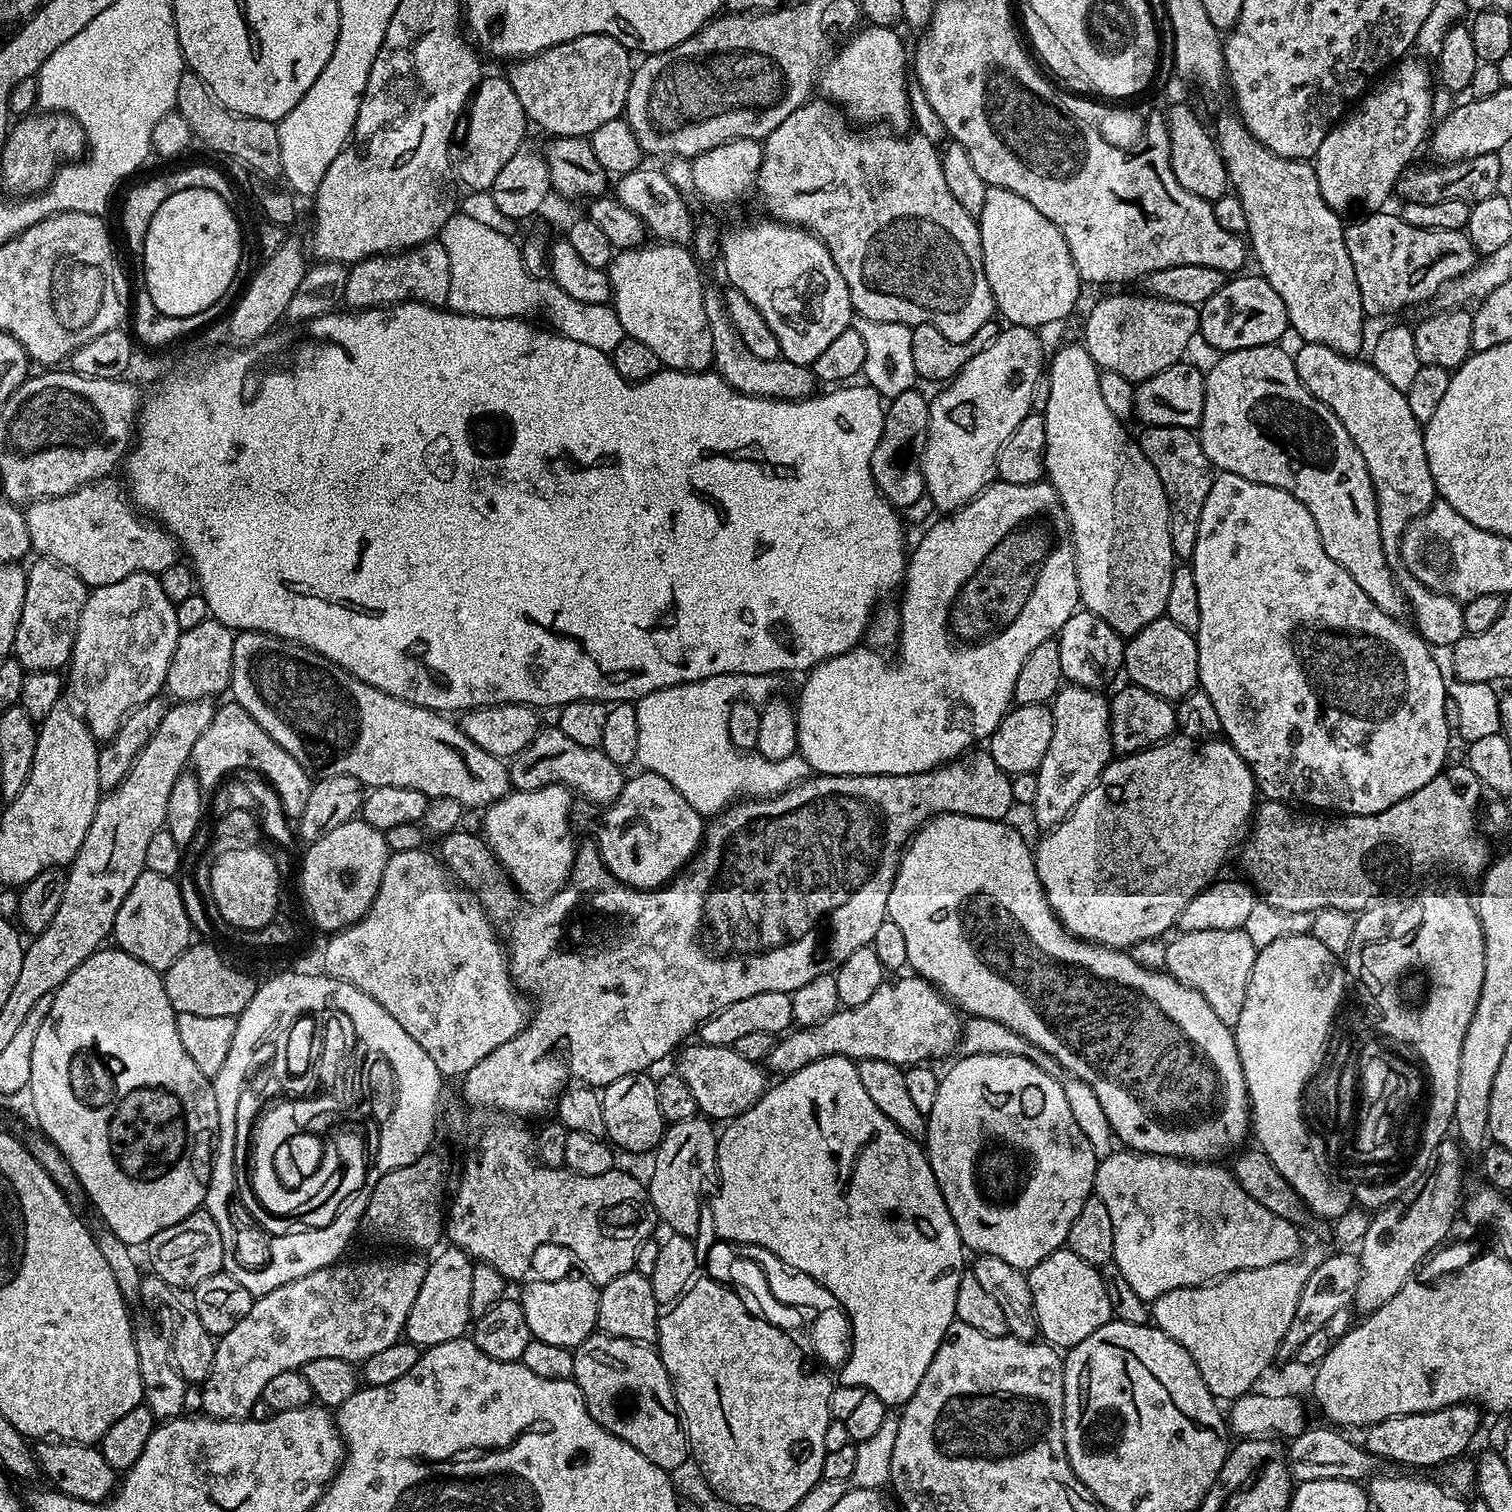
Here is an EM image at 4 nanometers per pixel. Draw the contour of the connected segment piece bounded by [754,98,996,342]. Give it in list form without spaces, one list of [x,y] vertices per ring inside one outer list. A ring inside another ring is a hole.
[[[816,98],[794,110],[794,114],[784,119],[775,130],[770,130],[770,134],[762,141],[764,153],[754,185],[755,195],[760,195],[760,200],[768,211],[765,213],[782,224],[797,224],[800,228],[814,233],[823,242],[826,250],[830,250],[830,258],[834,258],[834,266],[838,266],[838,274],[846,278],[855,315],[865,316],[874,322],[902,323],[909,326],[932,324],[939,332],[946,334],[950,342],[966,342],[966,338],[974,338],[974,334],[978,334],[978,329],[993,319],[996,303],[992,297],[990,282],[986,282],[982,238],[977,217],[962,210],[962,205],[954,199],[954,194],[950,194],[946,186],[946,177],[942,174],[942,162],[937,145],[932,144],[924,134],[904,136],[908,134],[893,134],[888,130],[872,132],[876,130],[857,130],[855,127],[852,127],[853,129],[848,127],[852,126],[842,117],[841,111],[834,104]]]

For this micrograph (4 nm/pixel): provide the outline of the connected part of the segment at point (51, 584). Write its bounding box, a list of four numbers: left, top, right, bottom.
[12,558,89,672]

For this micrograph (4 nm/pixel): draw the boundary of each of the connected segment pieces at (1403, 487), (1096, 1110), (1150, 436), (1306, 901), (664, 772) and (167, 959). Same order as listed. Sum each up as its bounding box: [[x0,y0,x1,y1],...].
[[1294,343,1438,562],[962,1016,1114,1161],[1138,426,1214,561],[1239,762,1490,914],[635,674,776,818],[111,870,194,974]]

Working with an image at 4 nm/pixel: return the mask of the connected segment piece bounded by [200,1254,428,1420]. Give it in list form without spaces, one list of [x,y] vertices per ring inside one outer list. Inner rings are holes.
[[[404,1254],[408,1256],[384,1256],[381,1260],[348,1260],[326,1266],[322,1270],[314,1270],[302,1278],[294,1278],[294,1282],[286,1282],[286,1286],[278,1286],[278,1290],[270,1290],[265,1296],[255,1297],[250,1306],[250,1314],[230,1330],[230,1334],[219,1337],[216,1341],[216,1353],[214,1354],[214,1366],[210,1366],[210,1374],[203,1380],[204,1393],[200,1396],[200,1404],[203,1415],[212,1416],[216,1420],[246,1420],[254,1410],[254,1402],[258,1402],[262,1390],[266,1385],[283,1372],[295,1372],[303,1369],[306,1362],[314,1362],[314,1358],[342,1358],[353,1362],[363,1362],[370,1358],[370,1354],[379,1354],[386,1350],[386,1346],[394,1346],[397,1340],[404,1336],[406,1318],[410,1318],[410,1306],[414,1306],[414,1298],[418,1298],[418,1290],[422,1290],[422,1278],[426,1278],[428,1260],[420,1257],[420,1254]]]

